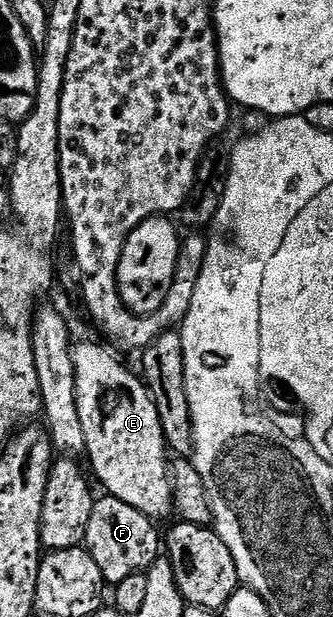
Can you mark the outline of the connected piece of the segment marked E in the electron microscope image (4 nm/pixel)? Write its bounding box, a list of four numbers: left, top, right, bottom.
[71,344,174,519]

